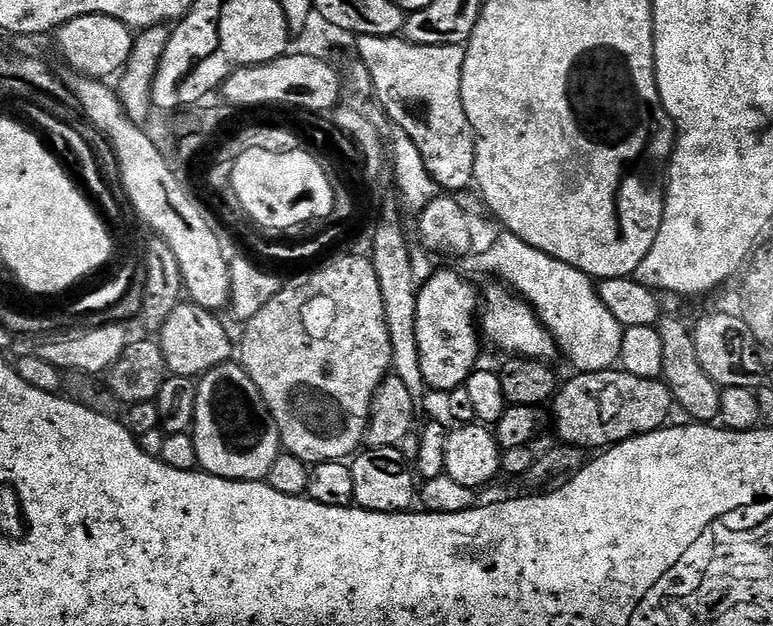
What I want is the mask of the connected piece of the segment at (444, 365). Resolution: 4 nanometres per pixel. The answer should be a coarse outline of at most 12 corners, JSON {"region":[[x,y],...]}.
{"region":[[453,270],[419,285],[417,344],[434,393],[477,371],[478,290]]}

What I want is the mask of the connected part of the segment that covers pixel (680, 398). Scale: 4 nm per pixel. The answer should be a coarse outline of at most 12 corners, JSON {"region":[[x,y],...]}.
{"region":[[657,321],[663,380],[695,423],[715,423],[721,389],[689,325]]}

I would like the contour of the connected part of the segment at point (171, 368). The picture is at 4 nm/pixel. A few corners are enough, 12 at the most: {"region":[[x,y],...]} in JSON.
{"region":[[182,302],[158,333],[164,367],[199,378],[234,356],[219,315]]}

